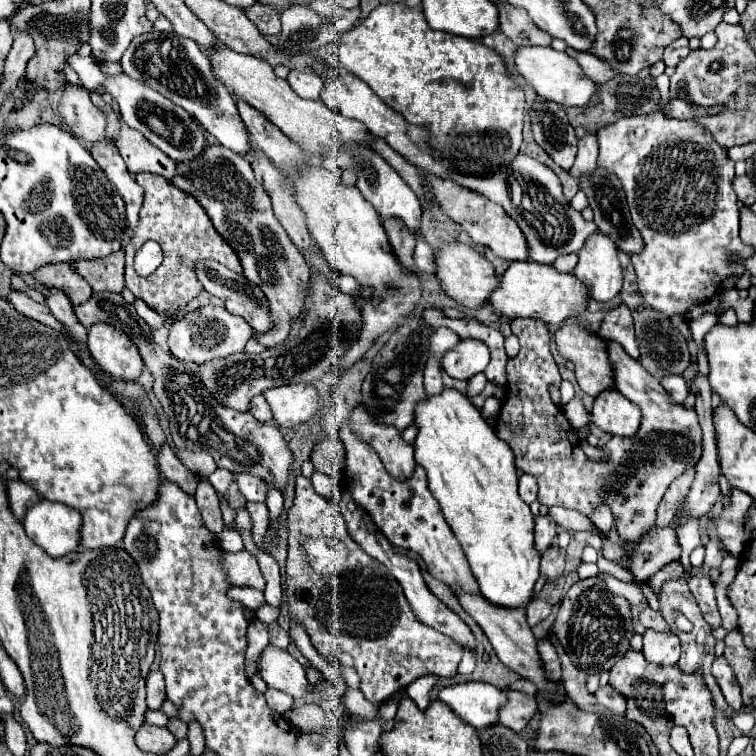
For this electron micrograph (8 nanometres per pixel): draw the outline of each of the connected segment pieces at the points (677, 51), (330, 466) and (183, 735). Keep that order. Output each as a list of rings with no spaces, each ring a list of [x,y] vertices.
[[[679,37],[679,39],[675,39],[673,43],[669,43],[669,45],[665,47],[663,61],[665,61],[665,65],[677,67],[687,55],[689,55],[689,41],[687,41],[685,37]]]
[[[325,437],[313,447],[311,461],[317,471],[339,477],[345,471],[345,447],[339,437]]]
[[[175,717],[175,719],[169,719],[169,723],[167,723],[167,729],[175,735],[175,739],[177,741],[181,741],[181,739],[187,739],[187,731],[189,731],[189,727],[187,727],[187,723],[183,723],[179,717]]]

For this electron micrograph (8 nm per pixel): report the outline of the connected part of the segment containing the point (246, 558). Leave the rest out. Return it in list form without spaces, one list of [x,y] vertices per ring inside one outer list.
[[[222,551],[221,567],[227,571],[227,583],[233,587],[251,587],[265,591],[265,579],[257,567],[257,561],[251,553],[239,551],[228,553]]]

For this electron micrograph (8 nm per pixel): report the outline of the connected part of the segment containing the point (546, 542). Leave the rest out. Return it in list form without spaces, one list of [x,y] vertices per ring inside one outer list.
[[[539,515],[535,519],[535,549],[543,555],[553,545],[555,537],[557,525],[553,523],[553,519],[549,519],[549,515]]]

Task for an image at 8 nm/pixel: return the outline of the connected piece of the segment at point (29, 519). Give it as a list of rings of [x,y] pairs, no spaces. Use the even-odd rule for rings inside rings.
[[[55,501],[31,505],[23,519],[25,533],[51,557],[63,557],[79,549],[79,527],[81,515]]]

